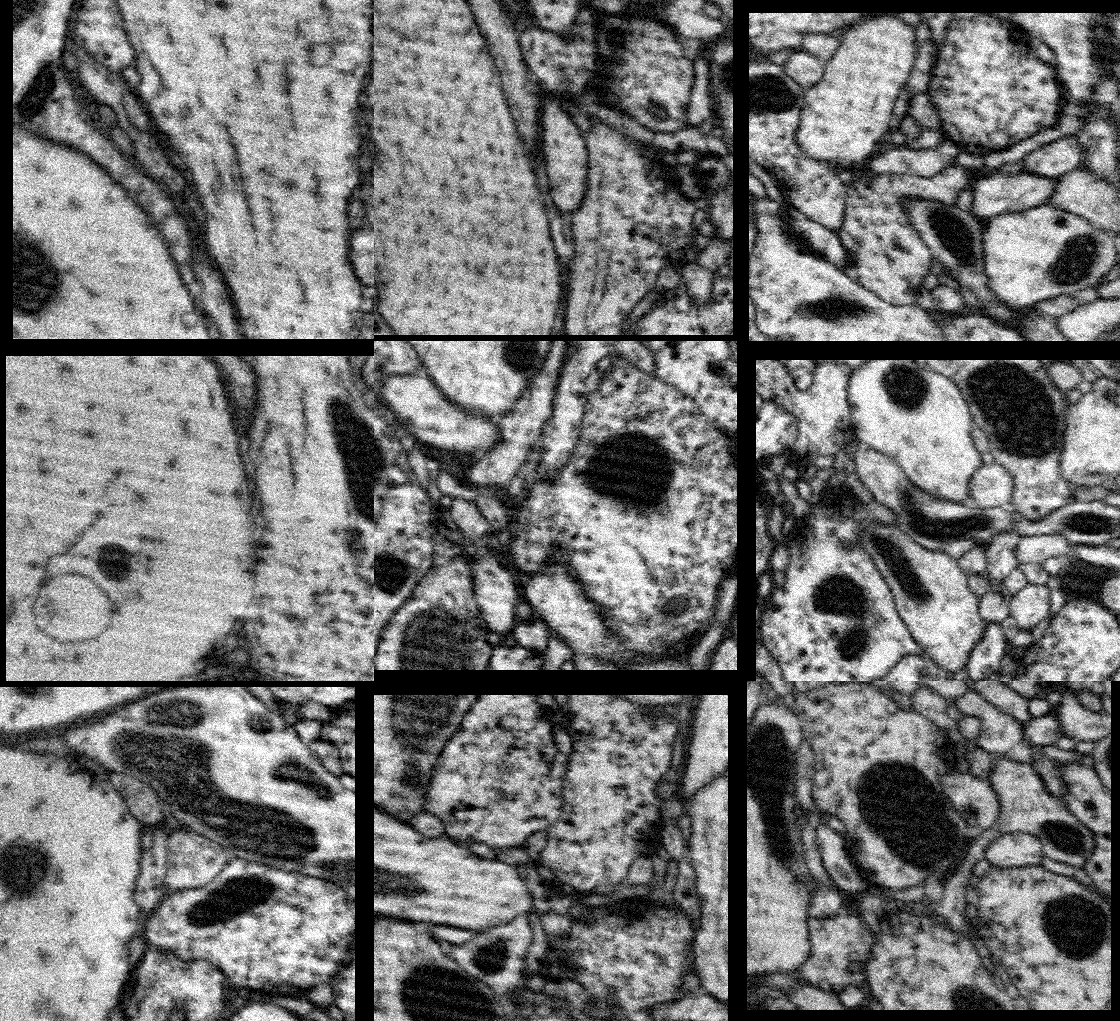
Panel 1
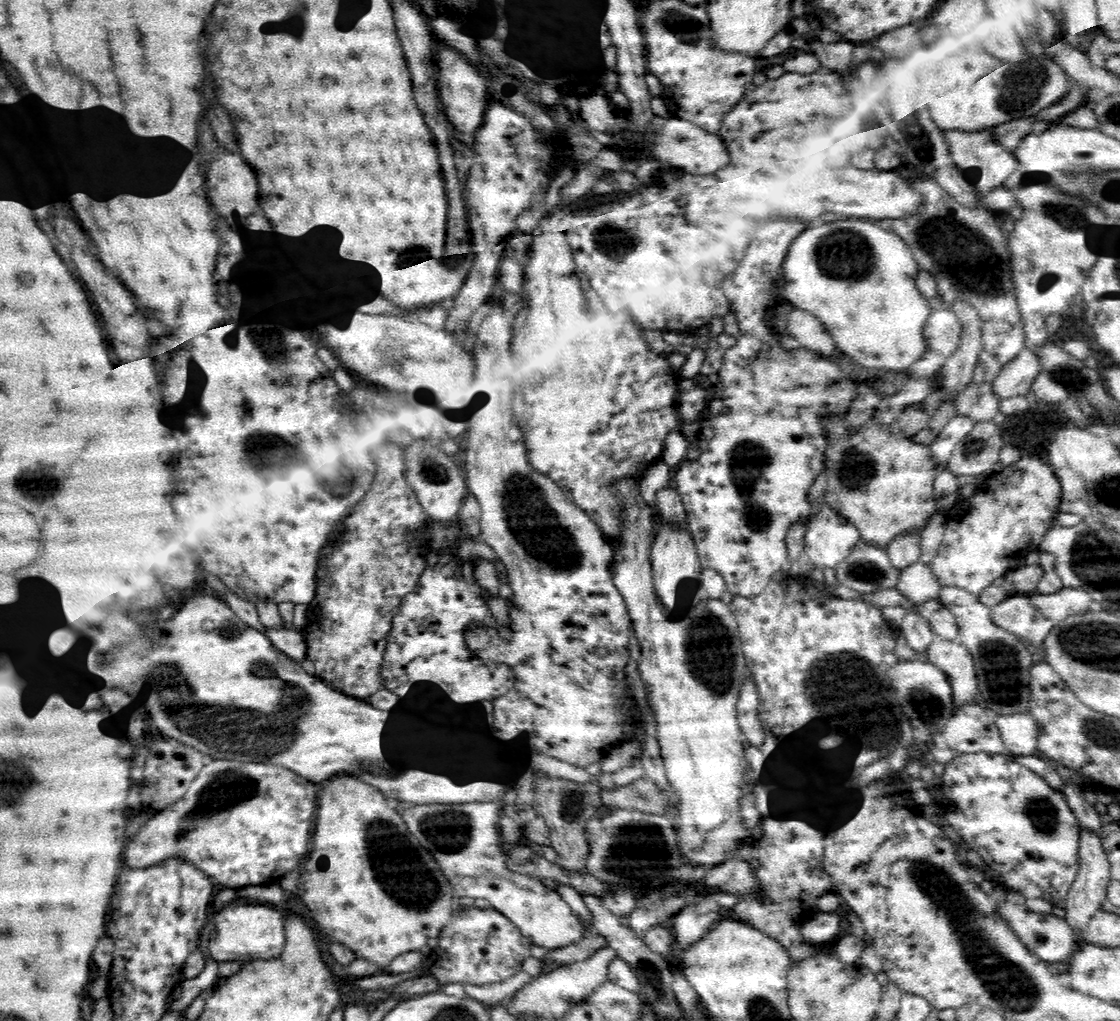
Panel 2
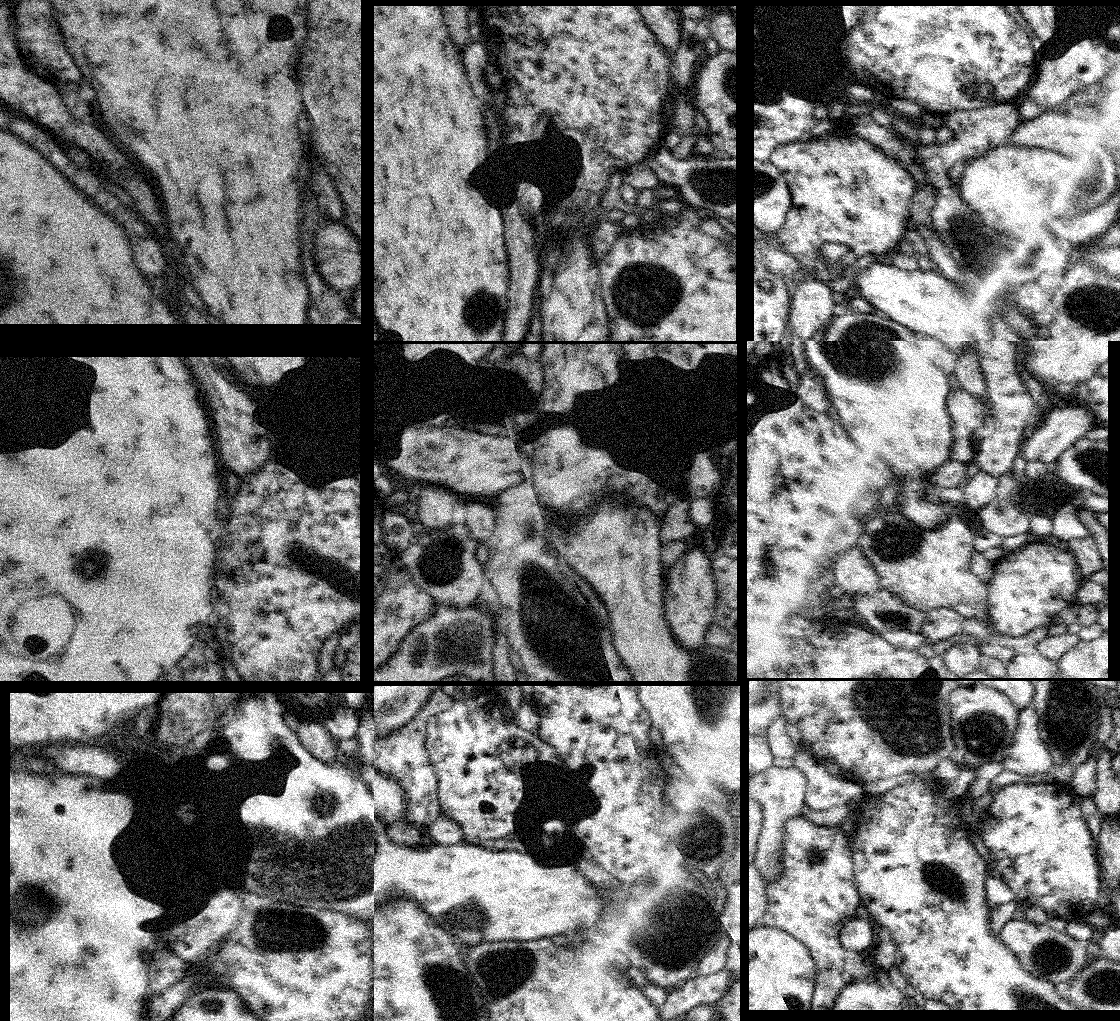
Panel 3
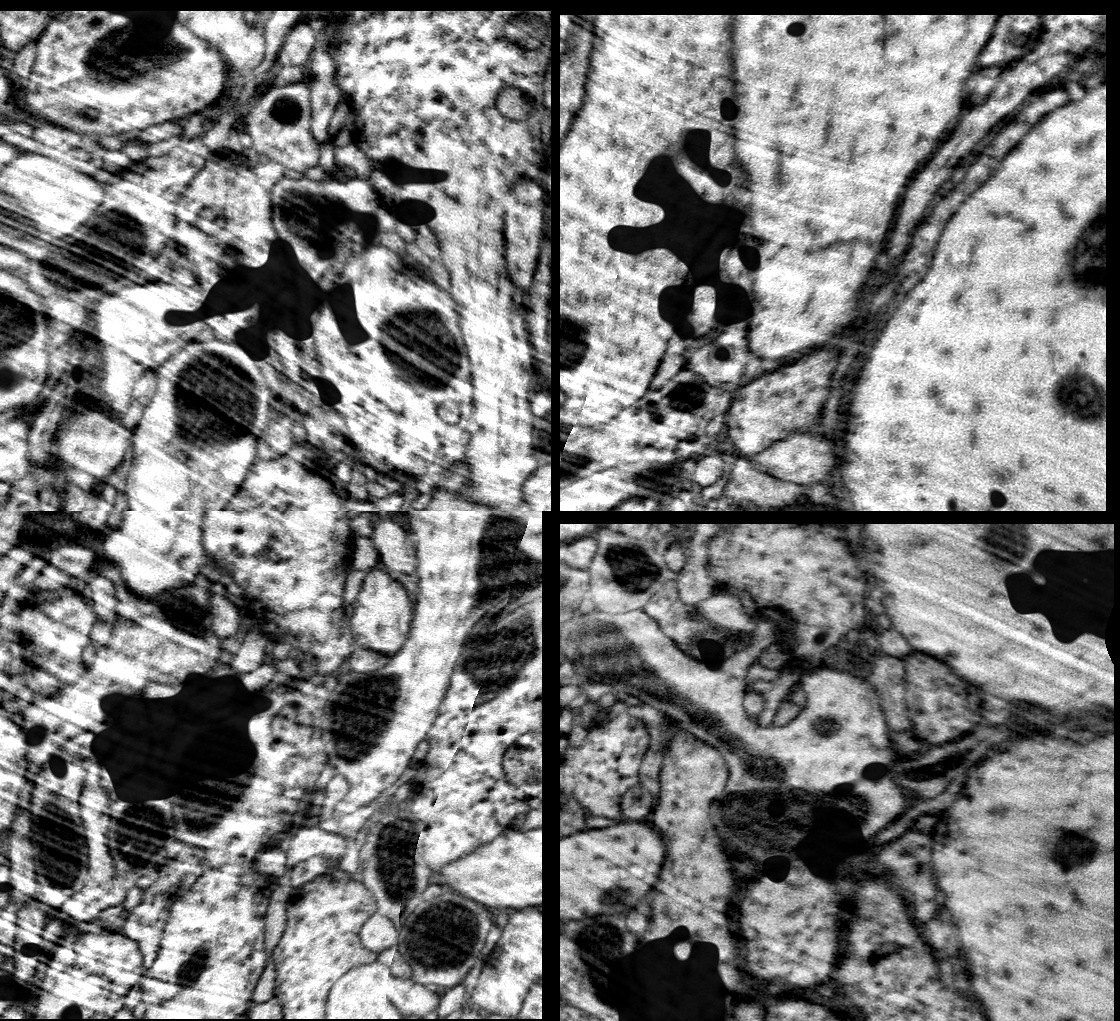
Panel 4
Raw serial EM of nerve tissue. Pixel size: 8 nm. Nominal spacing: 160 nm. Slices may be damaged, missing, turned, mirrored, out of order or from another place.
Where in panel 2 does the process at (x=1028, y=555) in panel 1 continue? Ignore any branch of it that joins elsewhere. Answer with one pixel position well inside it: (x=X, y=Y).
(x=1017, y=380)

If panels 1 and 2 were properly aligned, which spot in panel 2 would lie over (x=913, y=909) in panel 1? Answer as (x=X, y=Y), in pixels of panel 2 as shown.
(x=880, y=805)

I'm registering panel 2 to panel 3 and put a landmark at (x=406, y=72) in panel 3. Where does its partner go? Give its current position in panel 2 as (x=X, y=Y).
(x=323, y=13)

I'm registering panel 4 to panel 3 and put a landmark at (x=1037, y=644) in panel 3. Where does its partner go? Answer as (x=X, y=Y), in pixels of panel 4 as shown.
(x=56, y=722)

